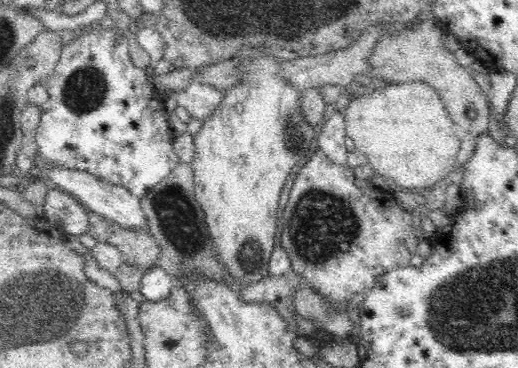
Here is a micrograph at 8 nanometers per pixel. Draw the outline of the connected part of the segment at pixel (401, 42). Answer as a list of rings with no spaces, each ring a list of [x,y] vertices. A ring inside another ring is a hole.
[[[414,25],[400,28],[394,35],[385,34],[379,39],[371,57],[371,77],[383,84],[403,84],[419,81],[431,85],[447,108],[450,118],[465,128],[471,135],[479,135],[491,131],[491,119],[488,96],[483,95],[481,87],[472,76],[472,70],[457,62],[454,53],[447,50],[441,42],[439,29],[415,30]]]

